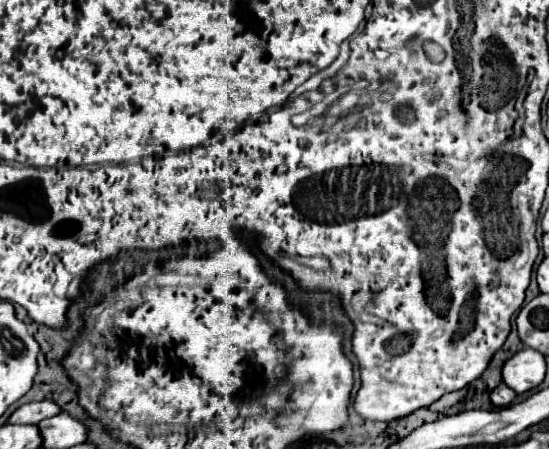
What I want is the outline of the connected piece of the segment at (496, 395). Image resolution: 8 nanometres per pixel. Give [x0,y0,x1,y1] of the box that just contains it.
[490,383,516,408]

